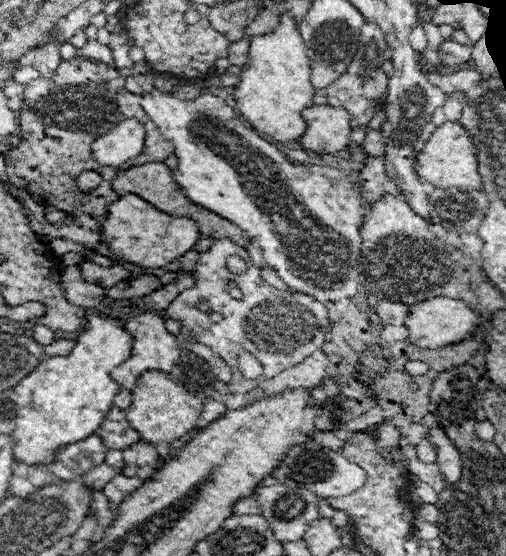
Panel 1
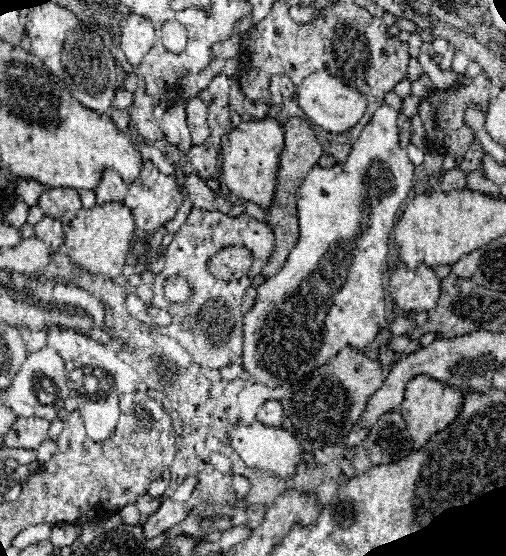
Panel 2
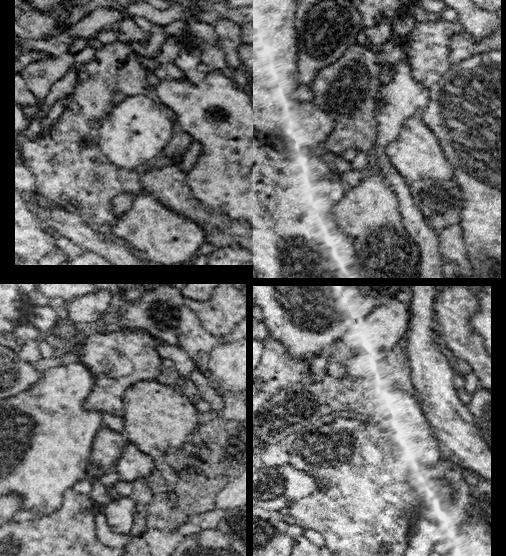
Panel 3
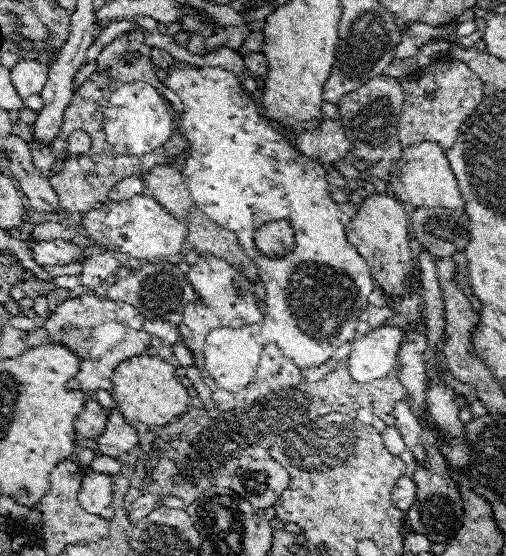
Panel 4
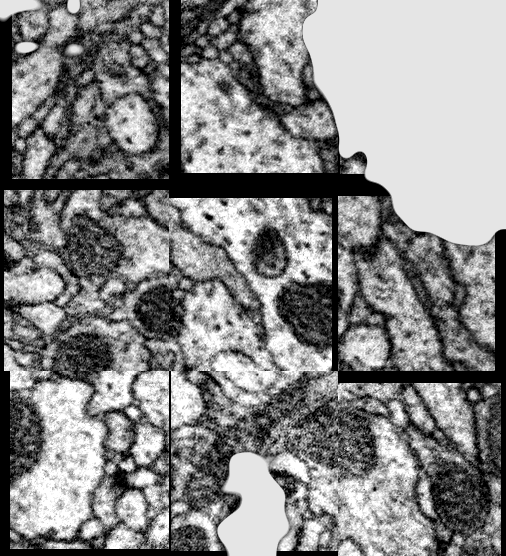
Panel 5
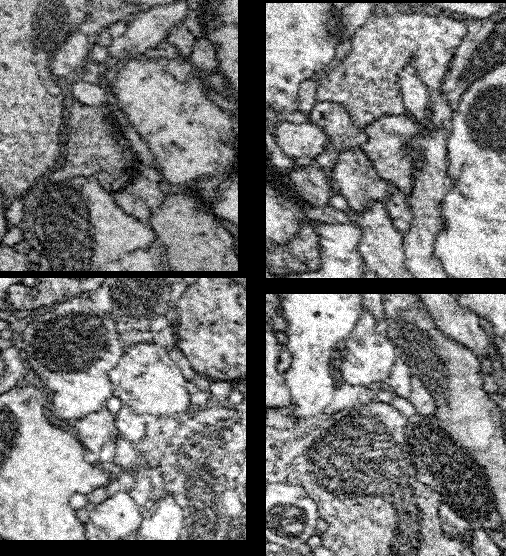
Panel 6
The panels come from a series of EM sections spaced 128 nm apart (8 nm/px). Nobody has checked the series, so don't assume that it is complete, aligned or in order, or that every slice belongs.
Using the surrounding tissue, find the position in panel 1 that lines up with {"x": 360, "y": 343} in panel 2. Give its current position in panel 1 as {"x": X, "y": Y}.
{"x": 352, "y": 201}

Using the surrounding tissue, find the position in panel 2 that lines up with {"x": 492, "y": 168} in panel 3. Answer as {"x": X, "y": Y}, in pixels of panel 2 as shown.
{"x": 438, "y": 472}

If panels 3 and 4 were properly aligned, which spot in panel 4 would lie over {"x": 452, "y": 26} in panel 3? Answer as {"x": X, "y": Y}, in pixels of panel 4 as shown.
{"x": 488, "y": 60}

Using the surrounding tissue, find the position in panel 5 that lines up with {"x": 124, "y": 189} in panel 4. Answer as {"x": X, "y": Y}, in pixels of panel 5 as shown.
{"x": 118, "y": 210}

